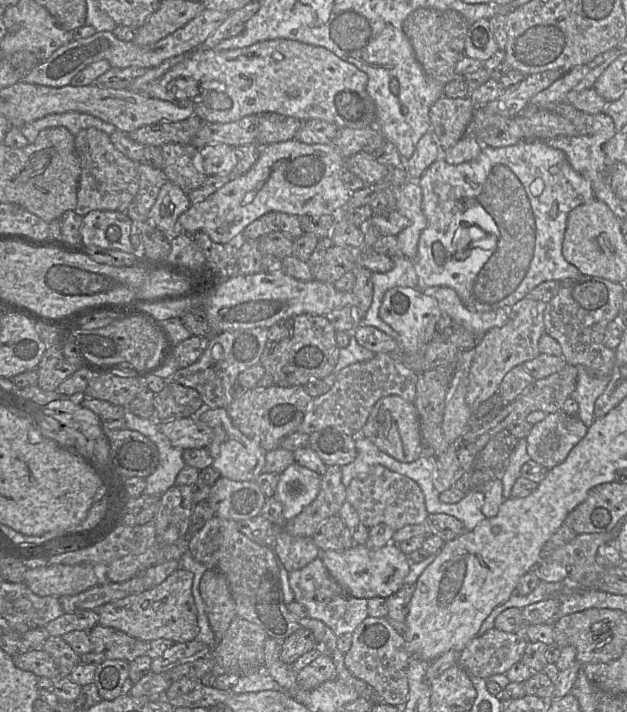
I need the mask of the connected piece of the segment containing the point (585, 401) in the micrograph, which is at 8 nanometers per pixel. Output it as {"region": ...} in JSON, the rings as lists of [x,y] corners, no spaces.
{"region":[[[582,365],[577,368],[577,384],[570,397],[579,405],[577,417],[589,428],[594,420],[594,405],[597,398],[604,392],[610,377],[591,377]]]}

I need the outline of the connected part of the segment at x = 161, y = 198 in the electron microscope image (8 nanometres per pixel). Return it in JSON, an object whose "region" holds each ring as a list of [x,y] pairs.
{"region":[[[168,181],[161,187],[150,210],[150,221],[170,240],[177,232],[181,232],[178,227],[178,217],[190,205],[188,194],[178,185]]]}

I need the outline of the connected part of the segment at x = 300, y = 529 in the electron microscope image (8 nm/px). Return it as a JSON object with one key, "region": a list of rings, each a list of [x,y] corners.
{"region":[[[328,466],[321,477],[316,498],[293,519],[286,521],[283,529],[293,536],[312,537],[317,527],[337,515],[346,501],[346,487],[341,478],[341,466]]]}

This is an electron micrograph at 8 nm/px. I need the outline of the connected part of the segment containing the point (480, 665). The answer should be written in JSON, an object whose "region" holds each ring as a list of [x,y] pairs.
{"region":[[[493,627],[473,638],[461,652],[458,664],[468,674],[488,679],[495,674],[506,674],[515,663],[522,660],[528,640],[523,633],[511,633]]]}

